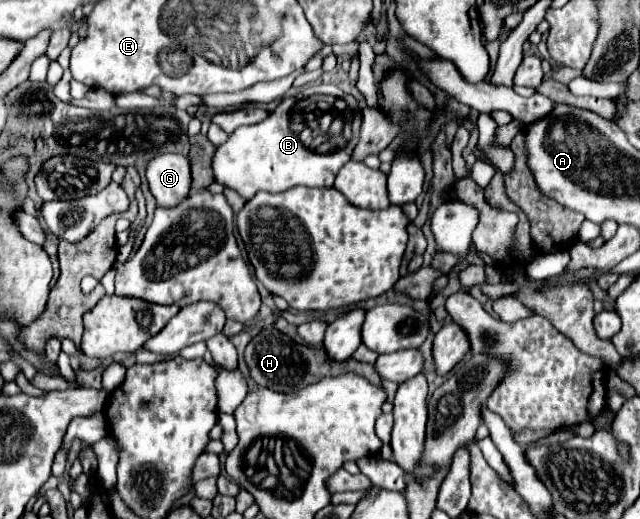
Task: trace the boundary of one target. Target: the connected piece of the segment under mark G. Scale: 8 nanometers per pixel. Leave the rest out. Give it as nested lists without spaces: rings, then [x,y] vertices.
[[[155,156],[155,160],[151,160],[147,166],[147,180],[157,206],[175,208],[189,196],[191,190],[191,168],[187,156]]]

